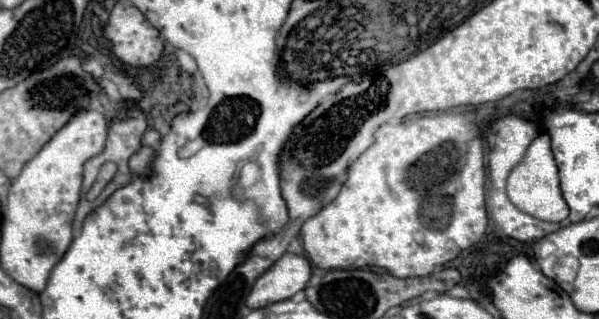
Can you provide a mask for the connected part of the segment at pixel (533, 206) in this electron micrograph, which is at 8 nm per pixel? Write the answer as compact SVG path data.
M541 131L539 137L529 145L523 161L509 175L509 199L513 205L541 221L563 221L569 215L569 207L561 195L557 165L551 153L551 137Z

